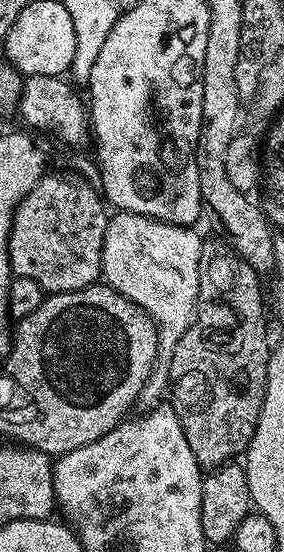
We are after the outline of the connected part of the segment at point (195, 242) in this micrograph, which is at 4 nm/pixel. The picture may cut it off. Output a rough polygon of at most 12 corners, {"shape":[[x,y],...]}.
{"shape":[[115,211],[101,279],[169,354],[194,321],[203,237]]}

